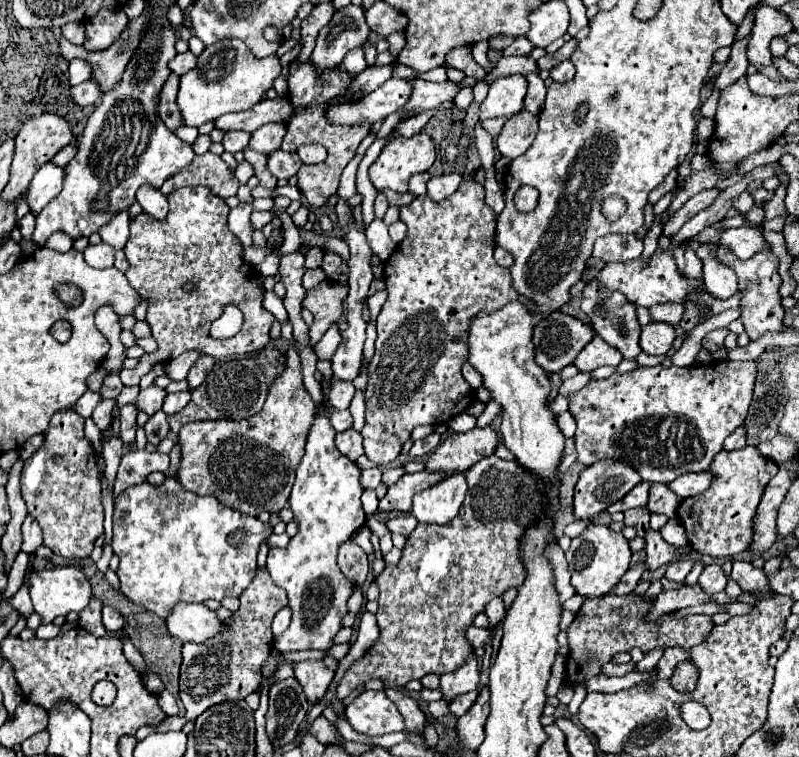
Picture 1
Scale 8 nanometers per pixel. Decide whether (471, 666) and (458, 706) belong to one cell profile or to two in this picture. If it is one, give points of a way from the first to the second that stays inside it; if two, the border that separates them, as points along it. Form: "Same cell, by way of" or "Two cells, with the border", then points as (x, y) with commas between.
Two cells, with the border (449, 703), (449, 701), (452, 701), (456, 696), (479, 689)

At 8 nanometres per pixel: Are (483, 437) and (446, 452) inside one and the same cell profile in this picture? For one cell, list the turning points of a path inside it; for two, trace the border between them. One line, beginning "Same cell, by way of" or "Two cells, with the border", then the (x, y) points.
Same cell, by way of (465, 445)

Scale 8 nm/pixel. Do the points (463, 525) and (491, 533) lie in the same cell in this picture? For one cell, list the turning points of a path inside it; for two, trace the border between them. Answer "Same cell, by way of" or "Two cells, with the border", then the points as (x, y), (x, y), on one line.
Same cell, by way of (478, 524)

